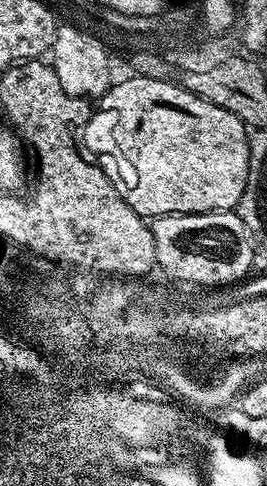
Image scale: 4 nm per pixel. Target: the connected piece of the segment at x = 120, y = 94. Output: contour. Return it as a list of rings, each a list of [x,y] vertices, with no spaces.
[[[157,75],[151,77],[126,76],[122,79],[123,81],[118,80],[116,84],[108,89],[99,99],[98,105],[101,106],[98,109],[96,106],[90,112],[88,121],[85,122],[83,130],[84,148],[90,154],[98,153],[98,155],[93,155],[96,155],[103,162],[103,168],[113,180],[113,185],[119,191],[119,195],[143,218],[166,217],[169,213],[228,213],[236,210],[239,199],[249,182],[249,133],[245,122],[240,121],[235,115],[231,115],[231,111],[227,111],[223,107],[219,107],[215,103],[187,91],[184,84],[172,85],[169,81],[160,81],[159,77]]]

